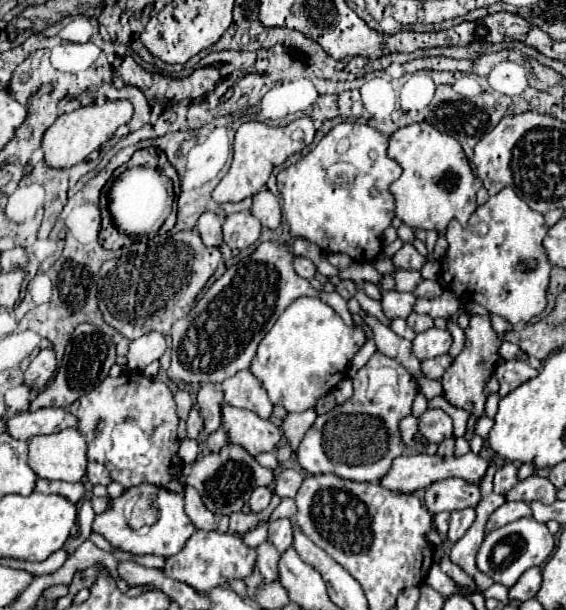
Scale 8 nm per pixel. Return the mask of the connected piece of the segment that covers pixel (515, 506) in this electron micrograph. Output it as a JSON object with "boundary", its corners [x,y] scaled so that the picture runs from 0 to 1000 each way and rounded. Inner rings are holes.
{"boundary":[[[928,821],[892,825],[892,828],[885,828],[885,831],[864,848],[864,854],[860,854],[860,874],[871,870],[871,867],[882,867],[882,864],[903,857],[903,854],[913,854],[913,851],[920,851],[920,848],[938,848],[938,844],[942,844],[942,838],[938,838],[935,825],[928,825]]]}

